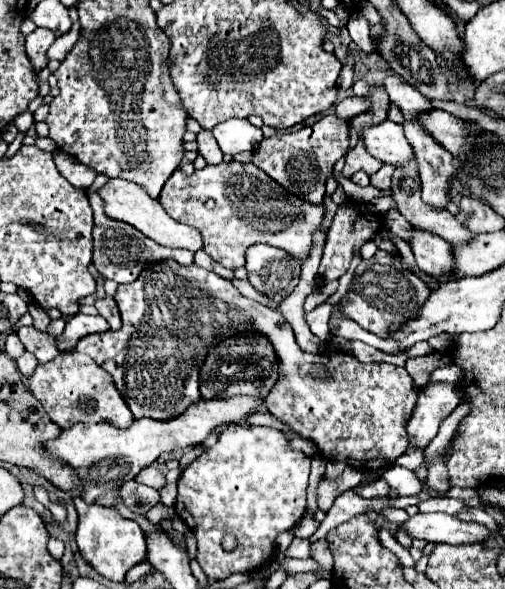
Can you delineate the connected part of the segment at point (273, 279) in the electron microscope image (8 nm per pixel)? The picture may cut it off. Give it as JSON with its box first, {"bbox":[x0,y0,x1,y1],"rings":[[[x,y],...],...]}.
{"bbox":[245,244,301,304],"rings":[[[253,244],[247,248],[245,258],[251,286],[277,304],[281,304],[281,300],[287,298],[299,282],[301,264],[281,248]]]}

